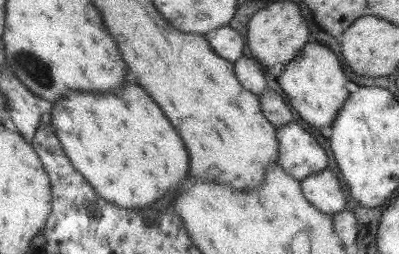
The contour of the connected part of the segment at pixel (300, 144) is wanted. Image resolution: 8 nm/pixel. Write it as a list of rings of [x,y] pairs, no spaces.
[[[295,121],[276,126],[274,130],[276,130],[279,144],[276,163],[284,173],[300,180],[304,179],[308,173],[318,173],[327,167],[326,151]]]

